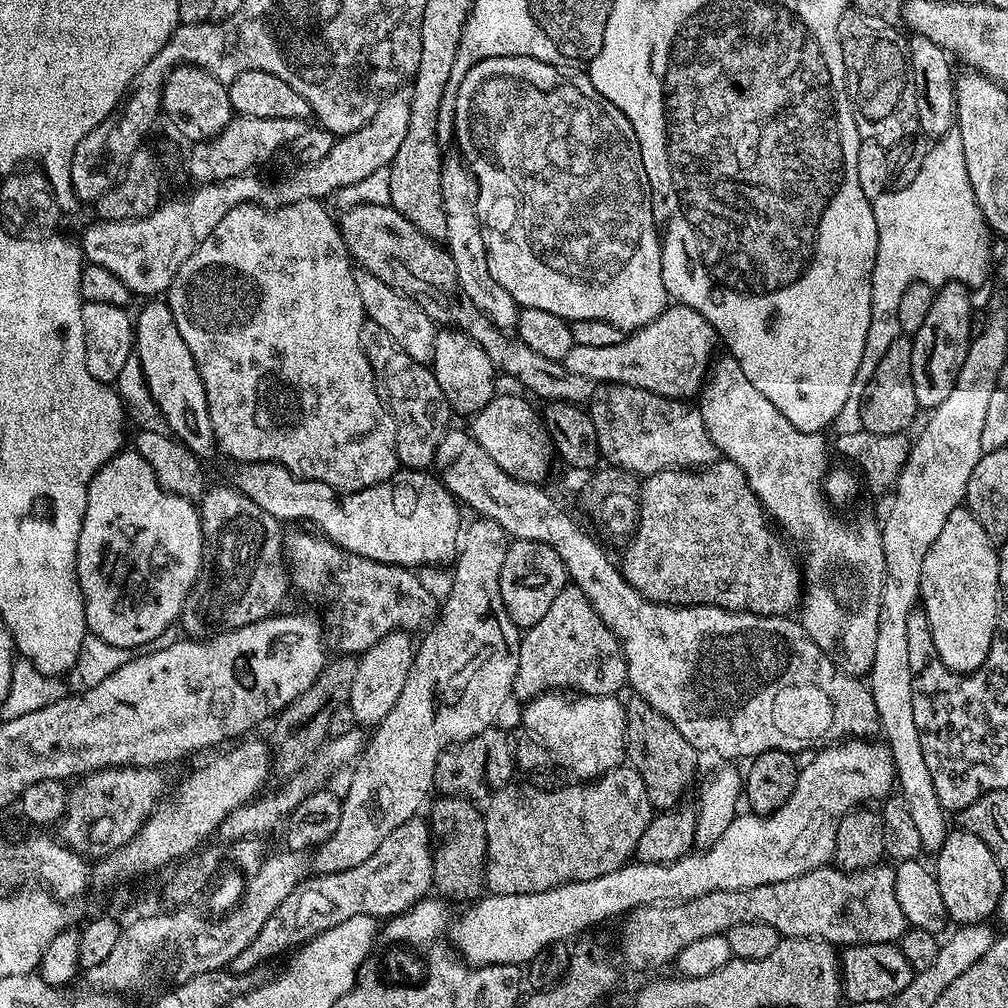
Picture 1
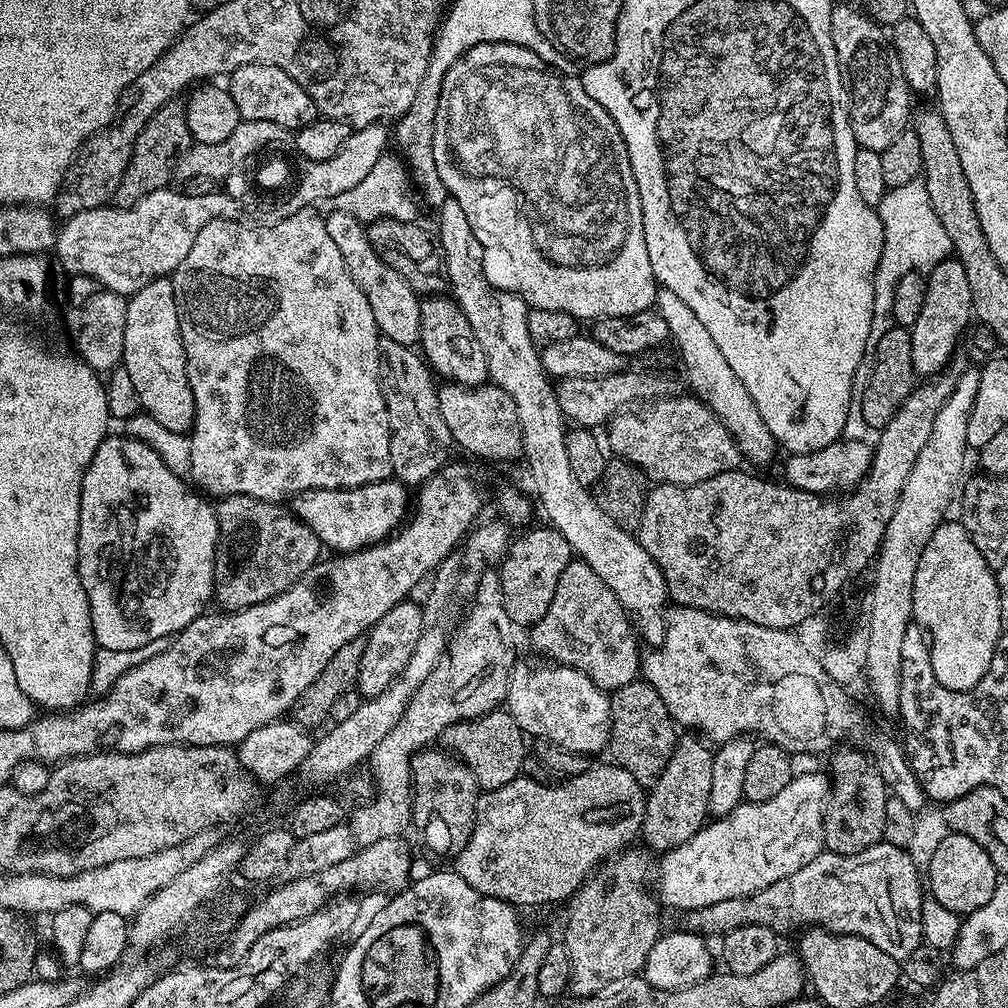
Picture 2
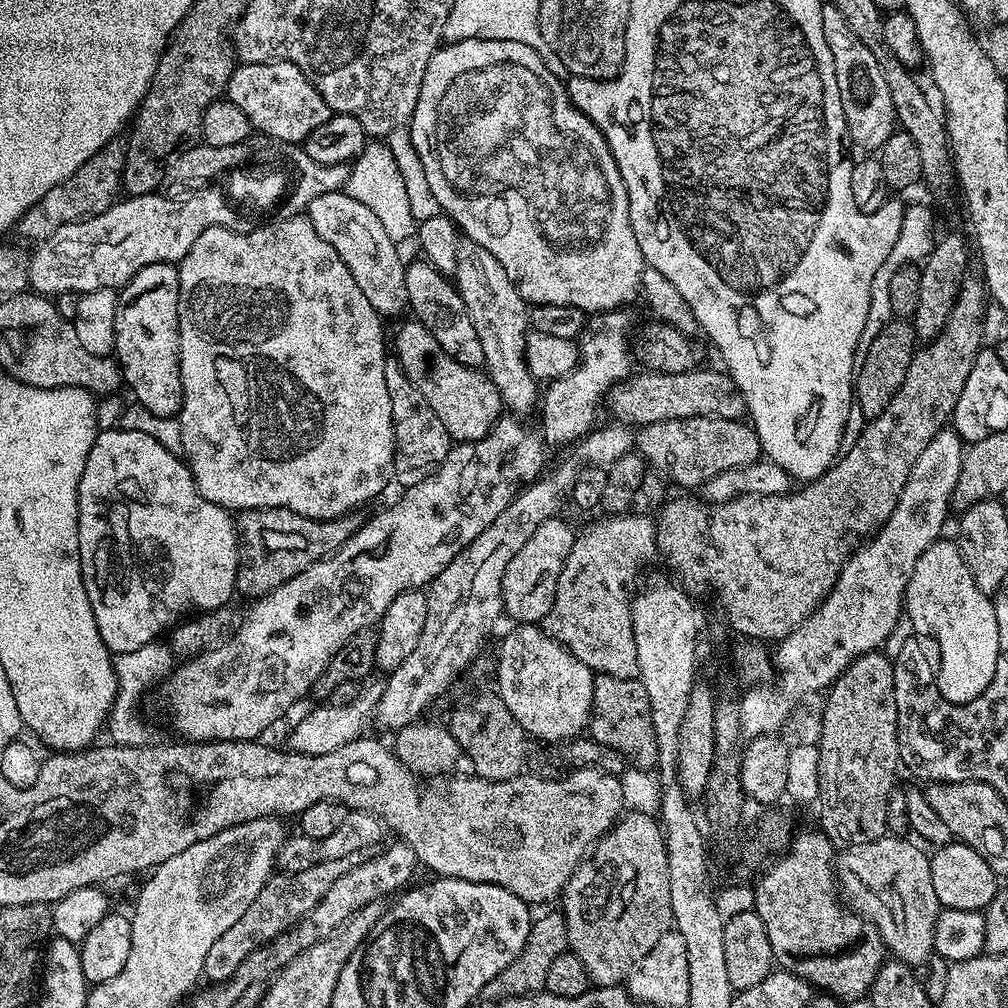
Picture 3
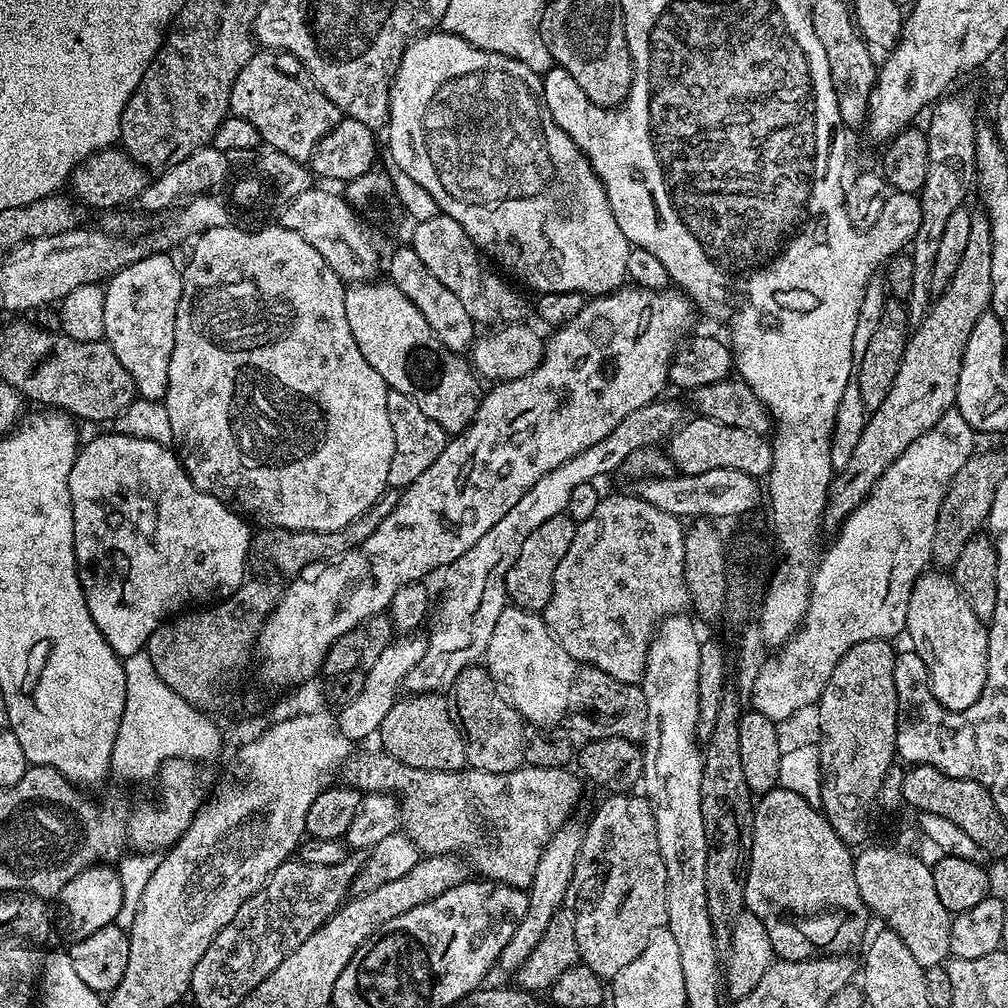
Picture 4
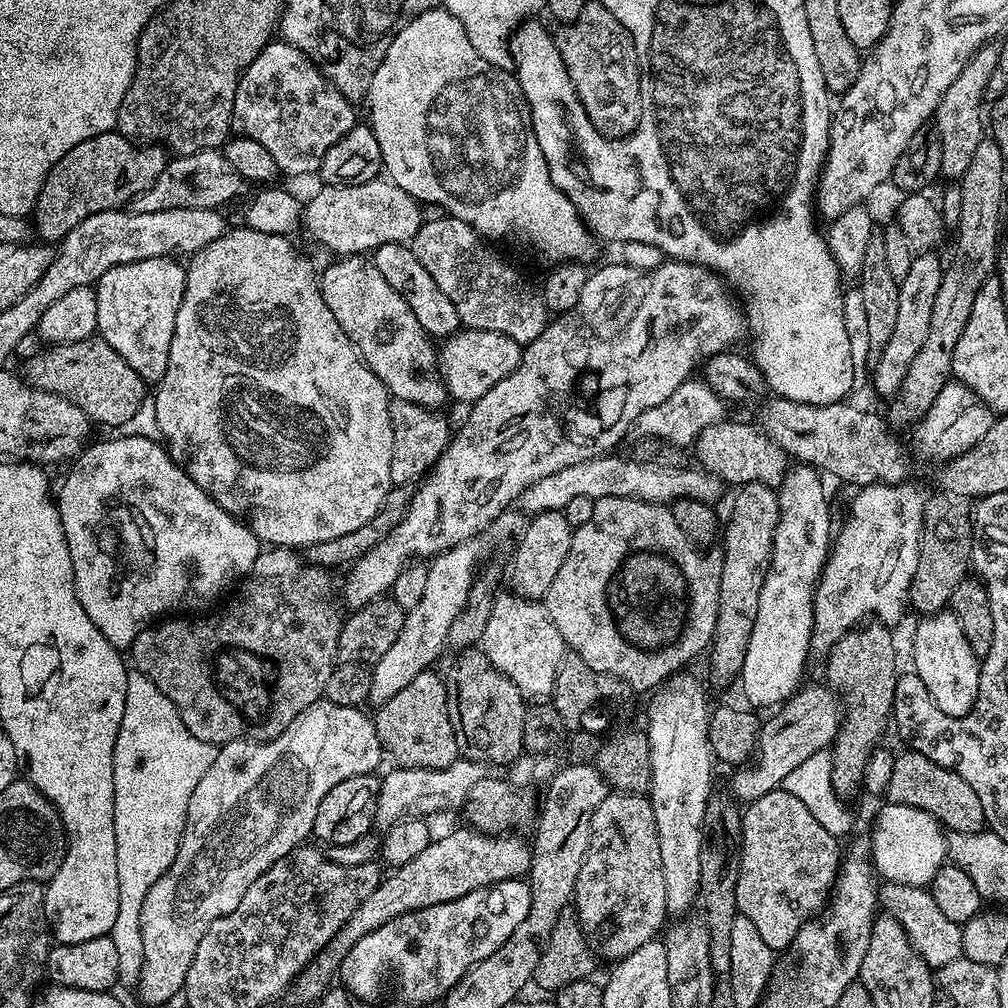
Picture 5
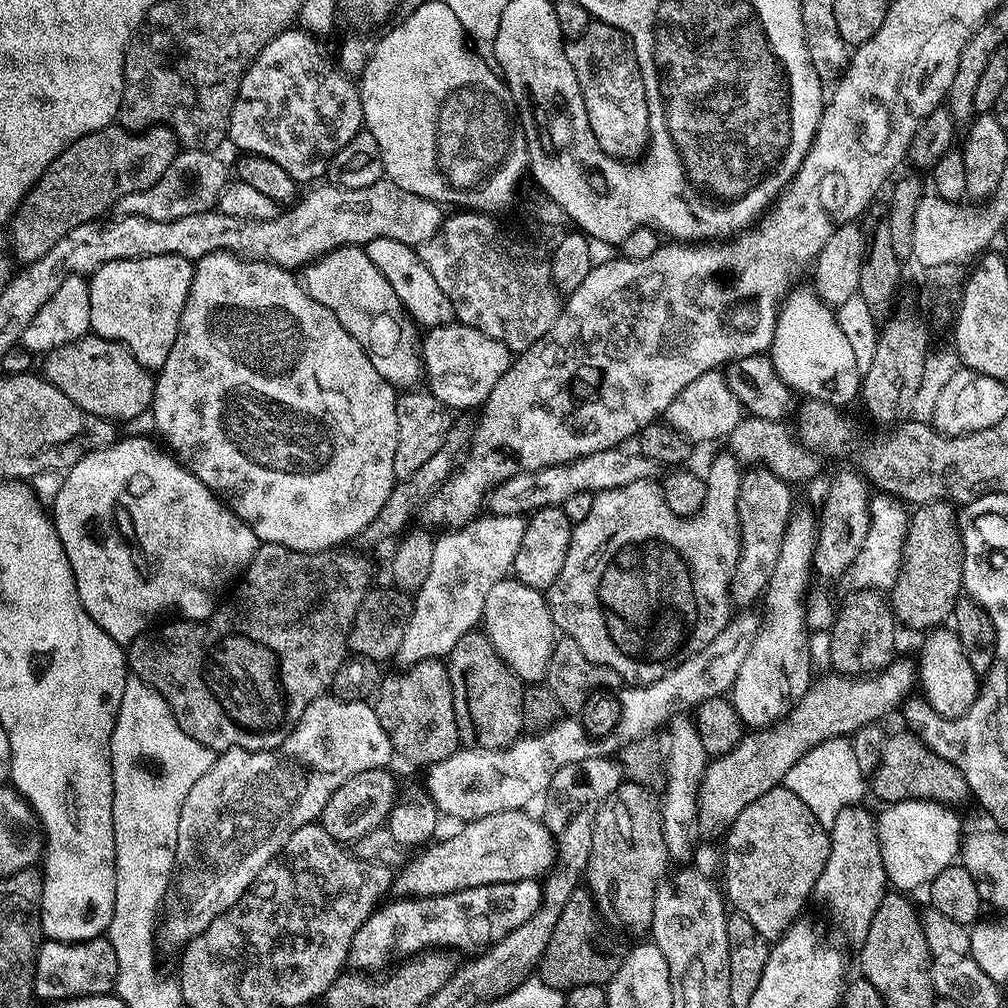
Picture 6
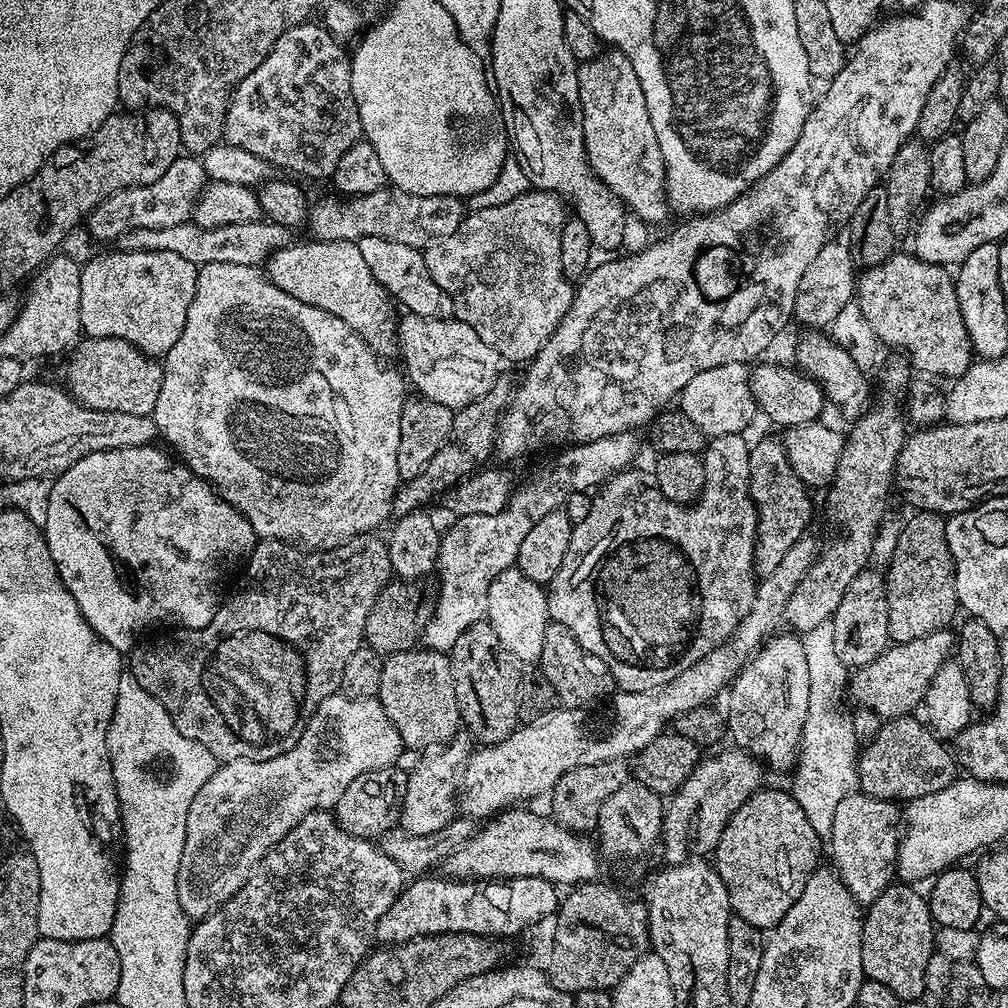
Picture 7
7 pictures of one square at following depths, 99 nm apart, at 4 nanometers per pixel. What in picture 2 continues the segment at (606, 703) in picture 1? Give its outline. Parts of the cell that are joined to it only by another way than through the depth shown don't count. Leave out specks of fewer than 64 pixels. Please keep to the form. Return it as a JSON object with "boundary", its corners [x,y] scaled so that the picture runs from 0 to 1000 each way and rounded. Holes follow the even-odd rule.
{"boundary":[[[520,657],[513,658],[512,662],[508,664],[506,673],[504,674],[504,689],[502,691],[502,705],[510,712],[510,716],[514,716],[516,723],[525,731],[536,730],[532,732],[539,732],[545,738],[553,738],[556,742],[560,742],[563,746],[578,746],[580,748],[588,748],[587,746],[599,746],[603,740],[603,729],[605,728],[605,720],[607,719],[607,709],[605,708],[605,690],[599,684],[591,680],[580,669],[571,663],[563,663],[560,659],[549,659],[547,657],[536,657],[536,660],[531,663],[528,659],[520,659]]]}

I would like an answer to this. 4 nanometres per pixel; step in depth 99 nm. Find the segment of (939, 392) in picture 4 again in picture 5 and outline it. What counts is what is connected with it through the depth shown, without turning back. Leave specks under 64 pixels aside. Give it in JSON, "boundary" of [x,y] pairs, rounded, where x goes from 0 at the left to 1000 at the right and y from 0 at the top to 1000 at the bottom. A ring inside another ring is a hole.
{"boundary":[[[977,137],[970,141],[962,156],[962,165],[958,165],[958,173],[950,180],[950,186],[954,188],[954,208],[946,224],[948,251],[944,259],[939,259],[935,284],[931,284],[931,293],[927,296],[923,331],[919,331],[915,347],[907,351],[907,359],[903,359],[903,367],[899,367],[899,375],[884,398],[885,406],[879,409],[880,416],[886,422],[904,422],[916,413],[944,373],[946,343],[950,343],[950,335],[954,335],[954,327],[962,316],[966,296],[970,288],[974,288],[974,280],[980,278],[990,266],[988,241],[992,238],[992,205],[996,202],[996,166],[998,160],[990,141]]]}

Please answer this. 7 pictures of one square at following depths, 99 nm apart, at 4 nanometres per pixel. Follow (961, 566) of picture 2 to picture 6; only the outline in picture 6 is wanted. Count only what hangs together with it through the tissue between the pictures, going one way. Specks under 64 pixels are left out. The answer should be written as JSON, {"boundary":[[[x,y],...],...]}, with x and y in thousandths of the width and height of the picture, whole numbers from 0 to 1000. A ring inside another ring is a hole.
{"boundary":[[[934,621],[920,628],[917,640],[911,650],[911,679],[917,687],[916,693],[930,706],[940,714],[949,714],[962,704],[974,682],[968,666],[963,664],[962,656],[954,645],[954,637],[950,637],[947,626],[943,622]]]}

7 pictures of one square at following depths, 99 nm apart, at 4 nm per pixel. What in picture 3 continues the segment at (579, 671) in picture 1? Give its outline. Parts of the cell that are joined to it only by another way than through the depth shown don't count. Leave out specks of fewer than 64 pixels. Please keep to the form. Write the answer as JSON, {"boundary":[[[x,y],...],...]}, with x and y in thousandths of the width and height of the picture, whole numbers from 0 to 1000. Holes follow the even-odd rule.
{"boundary":[[[646,511],[642,512],[605,512],[599,516],[591,516],[580,528],[572,531],[567,540],[565,550],[562,554],[562,562],[558,562],[558,569],[554,569],[554,585],[550,589],[550,601],[546,601],[546,609],[538,616],[540,627],[550,633],[573,657],[577,657],[588,668],[609,673],[632,674],[635,670],[633,661],[633,645],[629,641],[629,621],[627,620],[627,591],[623,587],[623,579],[631,575],[638,560],[652,555],[651,518]]]}

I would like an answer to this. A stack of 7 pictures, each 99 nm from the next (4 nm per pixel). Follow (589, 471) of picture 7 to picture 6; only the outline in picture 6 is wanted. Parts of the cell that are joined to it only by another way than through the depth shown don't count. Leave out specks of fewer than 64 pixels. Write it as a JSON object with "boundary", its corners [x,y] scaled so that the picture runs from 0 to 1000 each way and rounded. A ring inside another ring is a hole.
{"boundary":[[[480,510],[465,520],[441,527],[444,528],[441,532],[432,533],[427,569],[423,569],[423,577],[419,577],[412,588],[409,612],[403,621],[399,641],[395,641],[391,652],[394,660],[444,652],[454,633],[469,626],[479,616],[482,589],[486,589],[487,583],[507,568],[521,519],[520,512]]]}

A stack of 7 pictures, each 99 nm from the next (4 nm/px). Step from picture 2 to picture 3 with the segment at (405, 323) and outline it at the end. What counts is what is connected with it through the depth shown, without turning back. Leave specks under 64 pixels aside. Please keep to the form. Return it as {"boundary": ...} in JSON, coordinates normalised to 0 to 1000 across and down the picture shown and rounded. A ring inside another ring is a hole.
{"boundary":[[[341,188],[316,193],[308,200],[304,207],[306,219],[331,244],[335,256],[343,260],[343,268],[351,272],[355,288],[367,296],[367,304],[378,314],[393,313],[405,306],[405,289],[403,288],[403,258],[397,255],[395,242],[388,238],[380,227],[374,213],[354,197],[344,193]]]}

